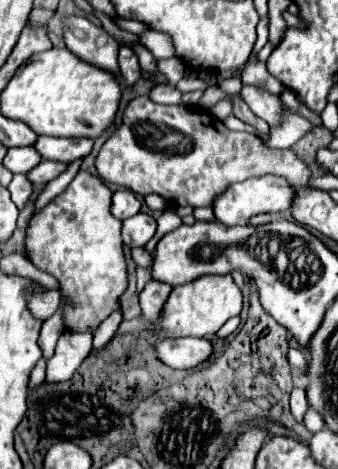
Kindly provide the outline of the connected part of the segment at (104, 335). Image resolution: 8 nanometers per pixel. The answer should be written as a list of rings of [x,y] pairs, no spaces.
[[[119,310],[119,312],[113,312],[107,320],[103,320],[103,324],[99,324],[99,328],[95,332],[95,340],[93,340],[93,350],[103,348],[103,344],[107,344],[111,340],[111,336],[117,332],[121,320],[123,320],[123,316]]]

